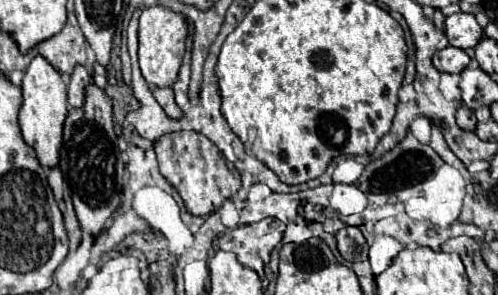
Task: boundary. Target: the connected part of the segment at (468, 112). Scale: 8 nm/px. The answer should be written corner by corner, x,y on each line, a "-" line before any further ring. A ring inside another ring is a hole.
462,105
458,111
456,111
456,121
462,129
466,131
474,131
476,129
476,115
472,109
468,109
466,105

